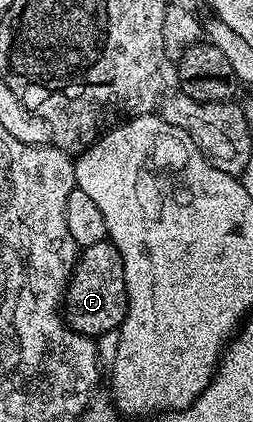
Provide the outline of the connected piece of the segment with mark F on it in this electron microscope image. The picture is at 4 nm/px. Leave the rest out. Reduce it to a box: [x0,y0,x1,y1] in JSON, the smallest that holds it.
[64,238,126,338]

